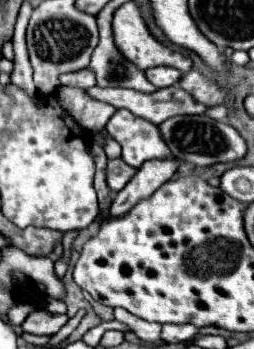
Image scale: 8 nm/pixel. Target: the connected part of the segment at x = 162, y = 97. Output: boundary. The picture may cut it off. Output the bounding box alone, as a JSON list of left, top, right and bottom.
[87,85,209,125]

